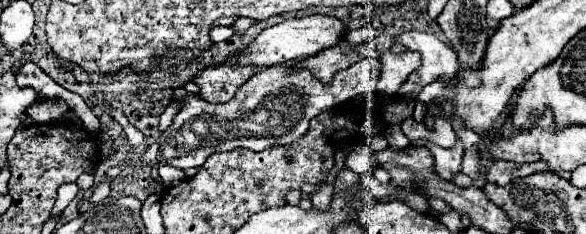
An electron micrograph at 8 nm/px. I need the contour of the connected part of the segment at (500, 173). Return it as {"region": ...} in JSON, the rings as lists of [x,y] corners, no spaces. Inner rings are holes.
{"region":[[[496,160],[488,172],[486,172],[486,182],[504,186],[508,184],[512,178],[516,176],[530,176],[534,172],[542,172],[548,170],[544,162],[532,162],[532,164],[514,164],[514,162],[506,162],[506,160]]]}

